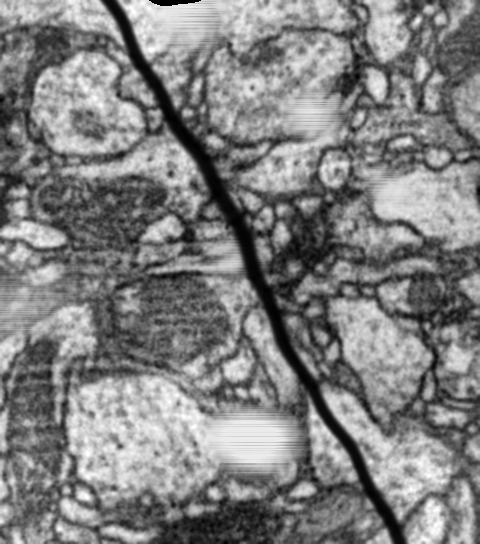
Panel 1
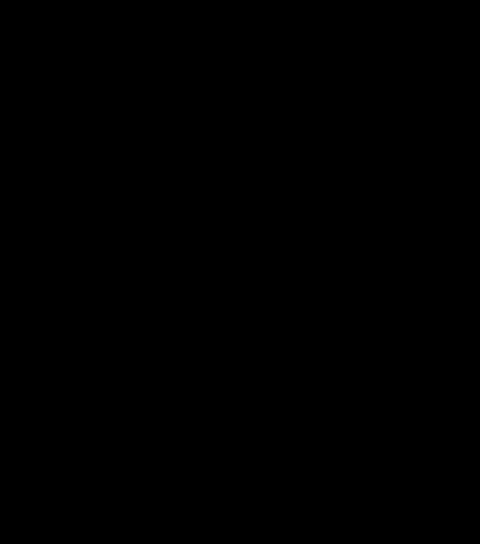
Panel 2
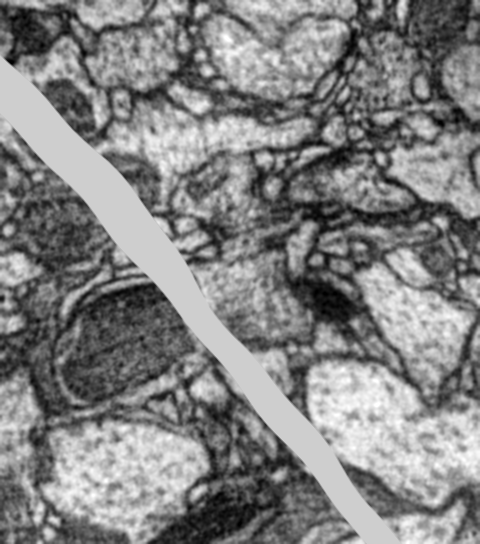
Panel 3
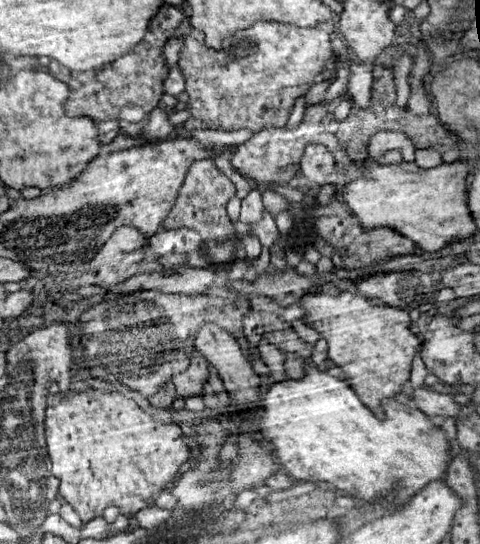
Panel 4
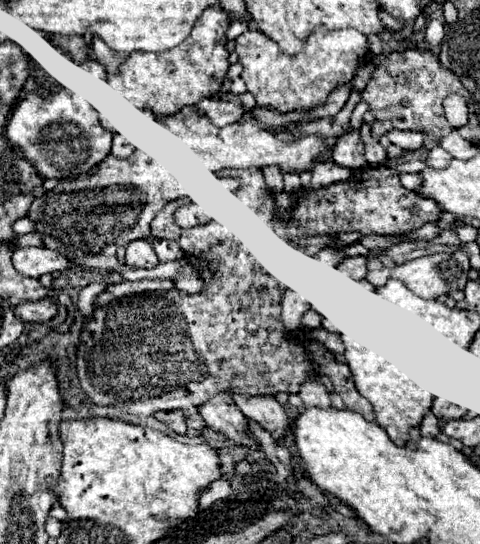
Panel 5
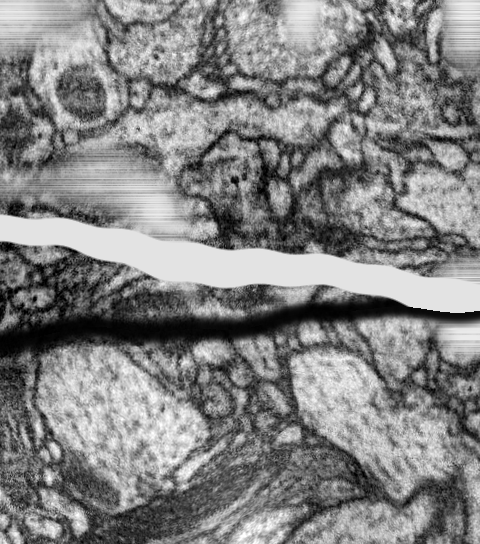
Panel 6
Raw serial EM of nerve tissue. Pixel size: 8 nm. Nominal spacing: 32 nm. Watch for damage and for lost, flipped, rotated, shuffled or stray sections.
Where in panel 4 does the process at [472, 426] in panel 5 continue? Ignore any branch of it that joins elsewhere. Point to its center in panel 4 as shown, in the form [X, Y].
[433, 404]

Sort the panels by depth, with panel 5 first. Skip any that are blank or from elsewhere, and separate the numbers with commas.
5, 3, 6, 1, 4

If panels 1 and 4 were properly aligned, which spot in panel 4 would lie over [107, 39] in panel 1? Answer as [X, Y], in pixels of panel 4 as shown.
[50, 59]

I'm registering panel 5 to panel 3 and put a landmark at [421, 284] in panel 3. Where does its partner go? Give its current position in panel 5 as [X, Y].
[429, 293]

